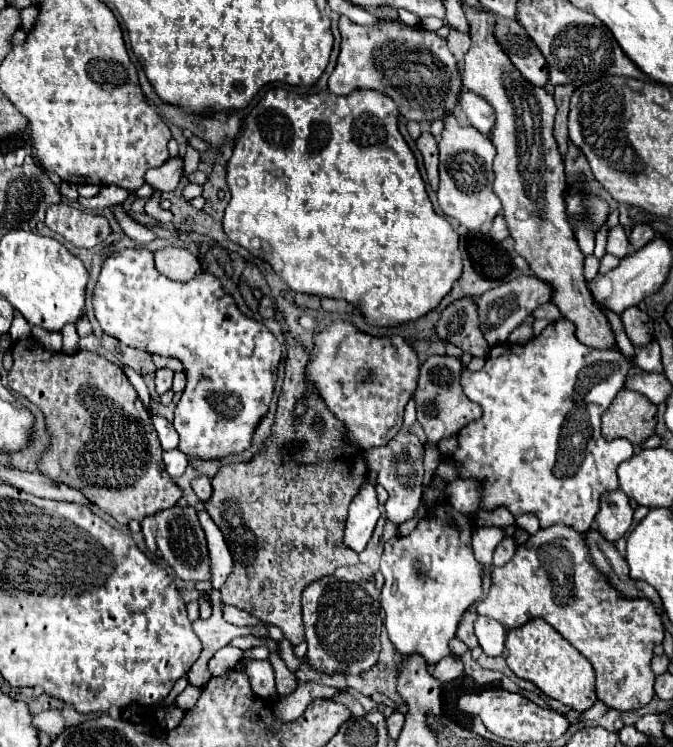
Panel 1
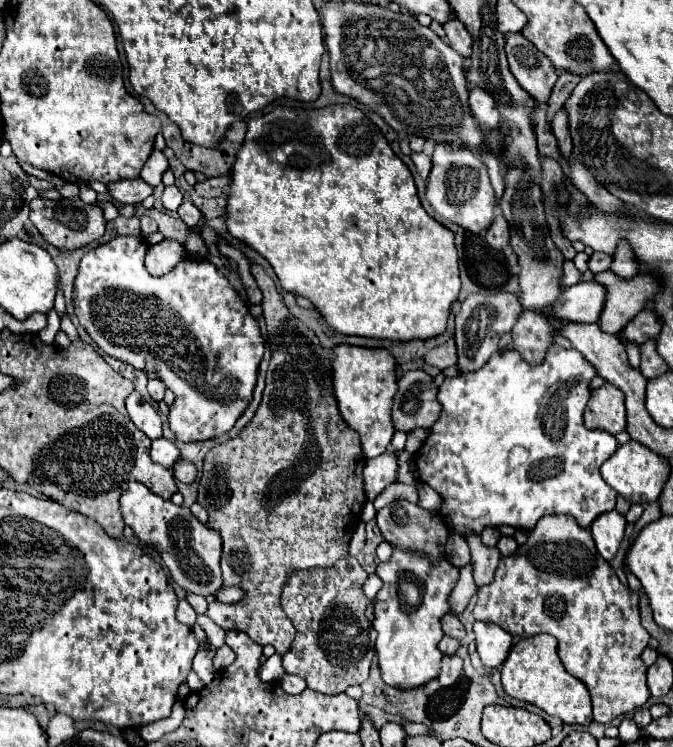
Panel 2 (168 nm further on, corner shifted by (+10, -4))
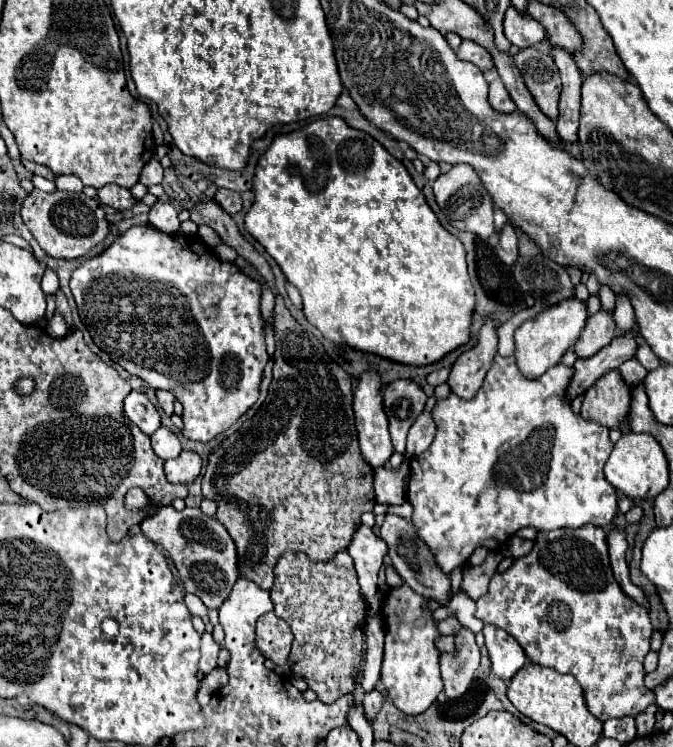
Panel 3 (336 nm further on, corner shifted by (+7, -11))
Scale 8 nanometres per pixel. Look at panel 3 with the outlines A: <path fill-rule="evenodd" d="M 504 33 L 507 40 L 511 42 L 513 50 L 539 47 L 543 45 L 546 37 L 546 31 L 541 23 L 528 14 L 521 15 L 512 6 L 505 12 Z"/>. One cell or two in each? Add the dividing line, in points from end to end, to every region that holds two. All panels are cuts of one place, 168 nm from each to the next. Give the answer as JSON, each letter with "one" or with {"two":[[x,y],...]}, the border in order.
{"A":"one"}

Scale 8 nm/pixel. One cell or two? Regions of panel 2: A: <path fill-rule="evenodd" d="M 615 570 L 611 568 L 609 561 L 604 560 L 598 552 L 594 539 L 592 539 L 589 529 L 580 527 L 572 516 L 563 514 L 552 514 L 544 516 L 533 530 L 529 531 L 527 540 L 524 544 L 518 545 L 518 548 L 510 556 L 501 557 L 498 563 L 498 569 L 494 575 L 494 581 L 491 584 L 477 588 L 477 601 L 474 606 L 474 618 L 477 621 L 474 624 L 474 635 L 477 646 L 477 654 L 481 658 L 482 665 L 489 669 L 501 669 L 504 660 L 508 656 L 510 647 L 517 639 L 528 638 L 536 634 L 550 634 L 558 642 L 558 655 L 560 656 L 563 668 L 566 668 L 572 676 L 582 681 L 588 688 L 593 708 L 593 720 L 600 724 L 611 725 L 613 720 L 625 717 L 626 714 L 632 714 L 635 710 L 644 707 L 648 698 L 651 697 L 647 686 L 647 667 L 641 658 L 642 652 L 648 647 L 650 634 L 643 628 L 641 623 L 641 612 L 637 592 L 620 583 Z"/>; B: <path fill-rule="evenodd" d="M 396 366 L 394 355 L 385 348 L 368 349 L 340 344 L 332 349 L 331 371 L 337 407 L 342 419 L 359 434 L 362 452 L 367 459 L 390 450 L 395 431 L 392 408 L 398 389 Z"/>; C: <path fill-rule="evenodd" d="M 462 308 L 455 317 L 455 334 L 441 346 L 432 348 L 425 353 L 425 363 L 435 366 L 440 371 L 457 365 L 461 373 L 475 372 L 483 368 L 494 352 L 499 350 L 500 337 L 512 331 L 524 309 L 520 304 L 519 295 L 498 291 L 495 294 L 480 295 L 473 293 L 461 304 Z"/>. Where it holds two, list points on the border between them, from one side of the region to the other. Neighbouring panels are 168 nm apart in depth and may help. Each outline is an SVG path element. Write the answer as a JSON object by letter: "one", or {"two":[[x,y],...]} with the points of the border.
{"A":{"two":[[477,621],[496,623],[516,639]]},"B":"one","C":{"two":[[454,336],[456,350],[457,364]]}}

